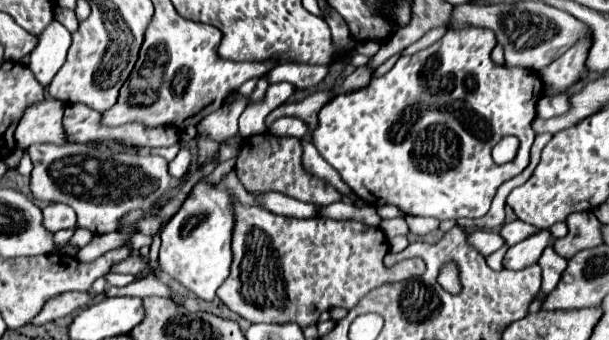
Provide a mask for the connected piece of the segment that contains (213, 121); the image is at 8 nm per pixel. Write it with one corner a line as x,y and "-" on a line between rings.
230,95
220,111
206,115
197,125
197,136
206,136
216,143
238,133
238,117
246,109
246,97

